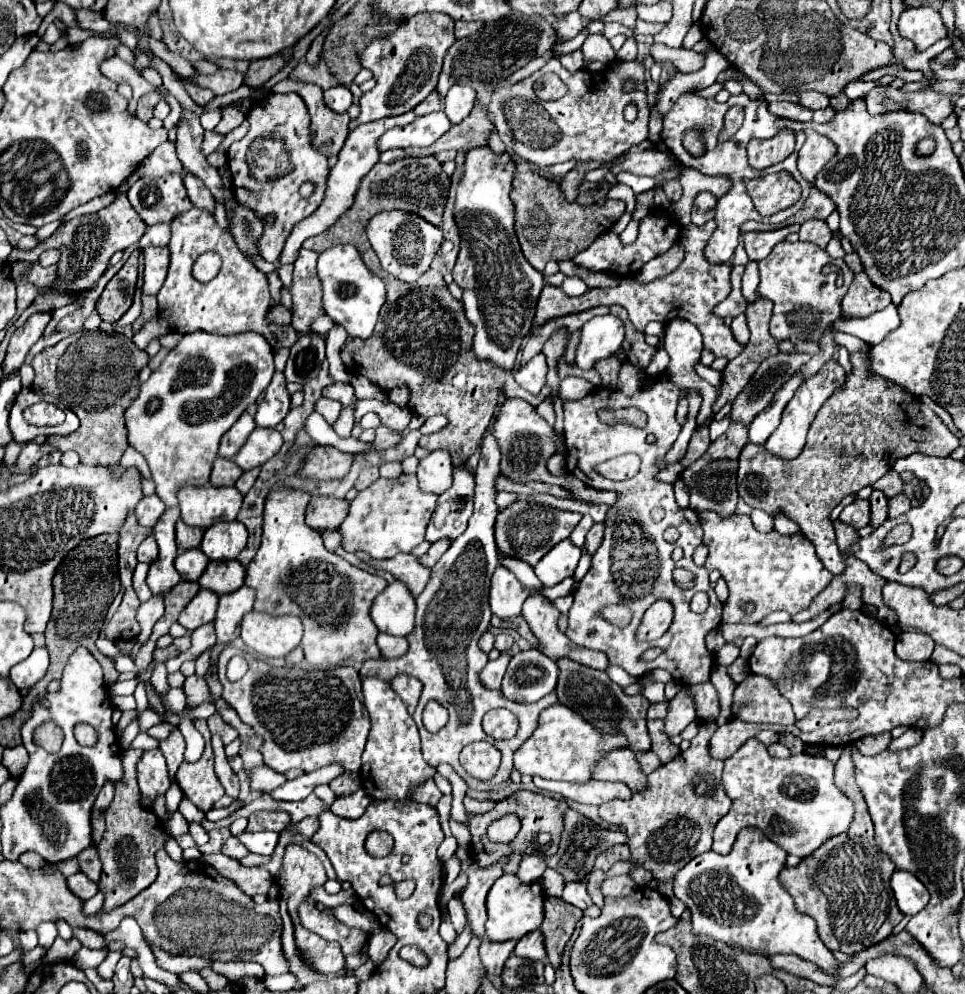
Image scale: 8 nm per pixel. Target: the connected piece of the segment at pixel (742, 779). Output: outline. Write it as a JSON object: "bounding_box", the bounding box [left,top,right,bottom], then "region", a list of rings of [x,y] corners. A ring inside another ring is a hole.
{"bounding_box":[711,739,855,859],"region":[[[749,739],[749,743],[725,761],[723,783],[733,807],[717,823],[711,849],[719,855],[727,855],[741,829],[757,827],[789,855],[801,859],[813,855],[827,839],[845,833],[855,815],[853,801],[833,783],[833,771],[835,763],[825,757],[799,753],[787,759],[775,759],[767,753],[763,743]],[[795,781],[813,783],[813,795],[805,797],[801,789],[789,789]]]}

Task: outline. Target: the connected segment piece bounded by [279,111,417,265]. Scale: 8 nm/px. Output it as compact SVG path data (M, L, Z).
M409 111L409 113L403 113L403 115L393 117L393 119L379 119L377 123L365 123L365 125L361 125L361 127L357 127L357 129L353 129L353 131L349 133L349 137L347 137L347 141L345 141L345 145L343 145L343 149L341 149L341 153L339 153L339 161L335 163L335 167L333 167L331 173L329 173L325 199L321 201L321 205L319 205L309 217L301 219L301 221L293 227L293 231L289 233L289 237L285 239L285 245L283 245L283 251L281 251L281 257L279 257L281 265L295 263L295 259L297 259L297 255L299 255L299 249L301 249L301 245L303 245L303 241L305 241L307 237L315 237L315 235L327 231L331 225L335 225L335 223L347 213L347 209L353 205L353 199L355 199L355 193L357 193L357 189L359 189L361 179L363 179L363 177L373 169L373 165L379 161L379 153L381 153L381 151L379 151L377 145L375 145L377 139L379 139L387 129L393 129L393 127L397 127L397 125L409 125L409 123L413 123L415 119L417 119L417 115L415 115L413 111Z

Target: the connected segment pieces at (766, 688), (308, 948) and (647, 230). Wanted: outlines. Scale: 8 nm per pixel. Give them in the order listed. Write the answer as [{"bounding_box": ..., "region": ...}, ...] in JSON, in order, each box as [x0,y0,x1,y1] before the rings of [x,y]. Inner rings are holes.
[{"bounding_box":[731,675,795,725],"region":[[[747,675],[743,683],[737,685],[731,703],[733,717],[747,723],[779,723],[795,725],[795,715],[785,697],[759,675]]]},{"bounding_box":[295,923,345,975],"region":[[[299,923],[295,927],[295,945],[297,945],[299,953],[303,955],[303,959],[307,959],[307,963],[317,973],[335,975],[335,973],[343,971],[345,959],[343,959],[341,947],[337,947],[337,943],[321,939],[317,933],[303,929]]]},{"bounding_box":[573,211,681,279],"region":[[[653,211],[653,213],[649,213],[649,215],[641,221],[639,235],[637,235],[637,239],[635,239],[633,243],[623,245],[621,239],[619,239],[619,235],[615,235],[613,231],[607,231],[607,233],[599,235],[587,249],[583,249],[581,253],[577,253],[577,255],[573,257],[573,263],[579,265],[579,267],[589,269],[591,273],[603,271],[603,273],[615,273],[615,275],[619,275],[619,277],[629,279],[629,277],[635,277],[637,271],[641,271],[643,263],[647,263],[647,261],[651,261],[653,257],[665,253],[665,251],[679,239],[679,233],[681,233],[679,225],[675,225],[675,223],[667,217],[665,211]]]}]

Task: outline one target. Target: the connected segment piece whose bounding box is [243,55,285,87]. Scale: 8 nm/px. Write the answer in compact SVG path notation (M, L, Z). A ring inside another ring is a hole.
M273 55L273 57L269 57L269 59L251 61L249 71L247 71L243 83L249 85L249 87L259 87L259 85L263 85L265 81L269 81L283 65L285 65L285 61L283 61L281 55Z

